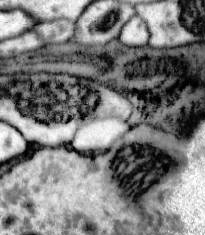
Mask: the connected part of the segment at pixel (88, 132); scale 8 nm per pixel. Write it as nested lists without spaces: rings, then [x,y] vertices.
[[[102,118],[82,124],[72,140],[76,152],[106,152],[118,138],[130,130],[130,124],[120,118]]]

